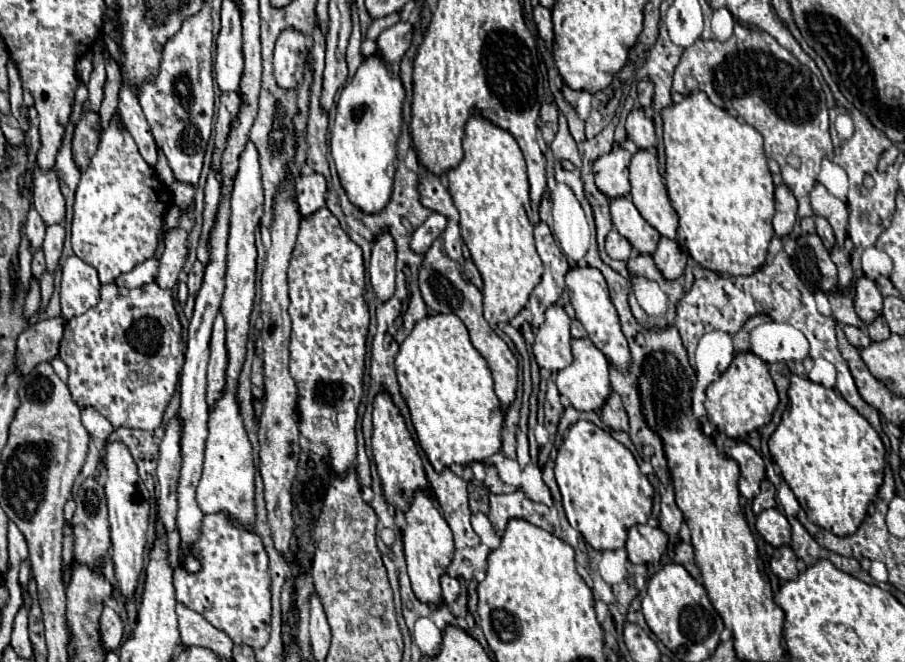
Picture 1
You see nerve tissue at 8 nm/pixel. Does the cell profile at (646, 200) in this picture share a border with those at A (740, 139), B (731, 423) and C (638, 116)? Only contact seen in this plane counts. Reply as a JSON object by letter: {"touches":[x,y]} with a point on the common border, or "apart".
{"A":{"touches":[671,205]},"B":"apart","C":{"touches":[646,148]}}

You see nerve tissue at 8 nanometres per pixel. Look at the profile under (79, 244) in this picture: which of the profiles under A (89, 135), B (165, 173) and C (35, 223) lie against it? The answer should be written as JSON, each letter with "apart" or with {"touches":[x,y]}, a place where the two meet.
{"A":{"touches":[94,154]},"B":{"touches":[158,178]},"C":"apart"}

